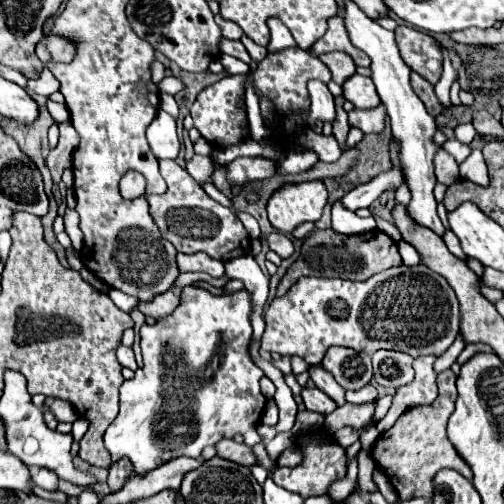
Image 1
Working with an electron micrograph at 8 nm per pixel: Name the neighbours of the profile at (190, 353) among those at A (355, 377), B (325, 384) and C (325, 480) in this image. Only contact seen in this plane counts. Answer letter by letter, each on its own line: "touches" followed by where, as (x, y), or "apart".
A: apart
B: apart
C: apart

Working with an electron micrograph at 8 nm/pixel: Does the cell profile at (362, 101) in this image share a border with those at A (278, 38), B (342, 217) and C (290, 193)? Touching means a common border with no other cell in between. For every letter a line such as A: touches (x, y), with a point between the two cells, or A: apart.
A: apart
B: apart
C: apart

